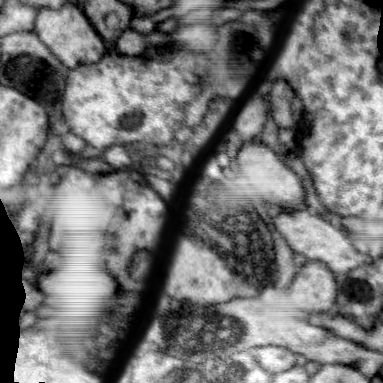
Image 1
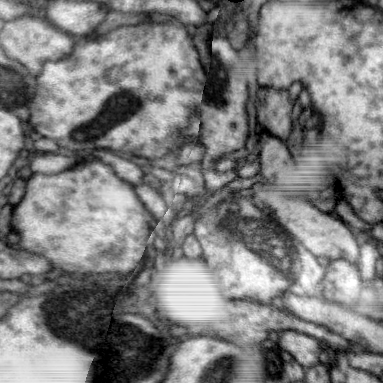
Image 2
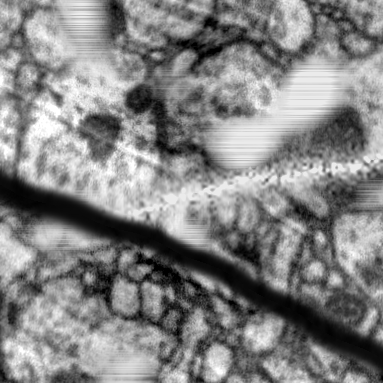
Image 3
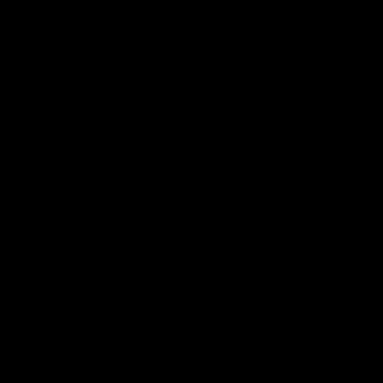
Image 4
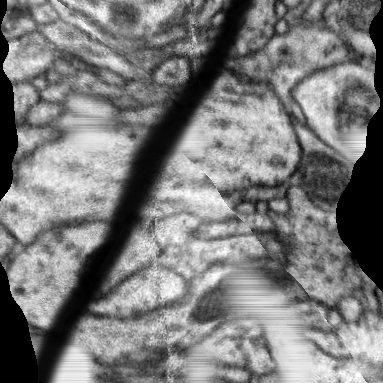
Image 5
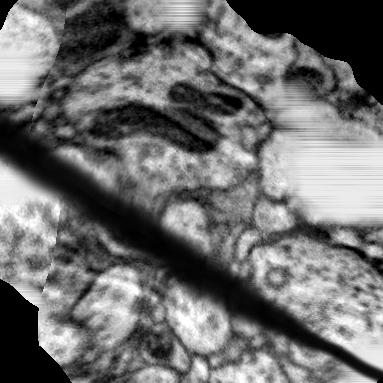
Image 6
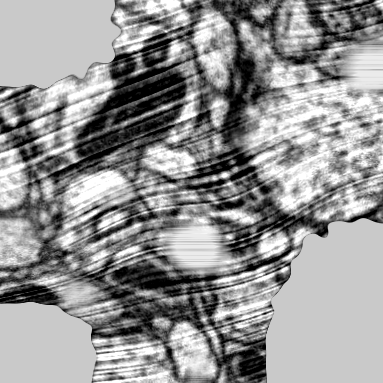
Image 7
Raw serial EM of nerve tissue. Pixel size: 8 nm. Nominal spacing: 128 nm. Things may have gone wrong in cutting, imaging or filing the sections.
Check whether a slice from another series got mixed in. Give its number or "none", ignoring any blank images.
5

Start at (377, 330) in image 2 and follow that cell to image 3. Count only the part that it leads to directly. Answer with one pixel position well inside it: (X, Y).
(278, 250)

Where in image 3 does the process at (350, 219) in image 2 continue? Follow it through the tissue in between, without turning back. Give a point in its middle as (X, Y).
(153, 307)

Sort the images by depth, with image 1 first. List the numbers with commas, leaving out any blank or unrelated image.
1, 2, 3, 6, 7

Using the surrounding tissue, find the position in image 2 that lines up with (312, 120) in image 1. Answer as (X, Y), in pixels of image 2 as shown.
(327, 130)

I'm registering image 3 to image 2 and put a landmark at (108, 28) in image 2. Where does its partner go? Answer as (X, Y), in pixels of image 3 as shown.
(38, 109)

